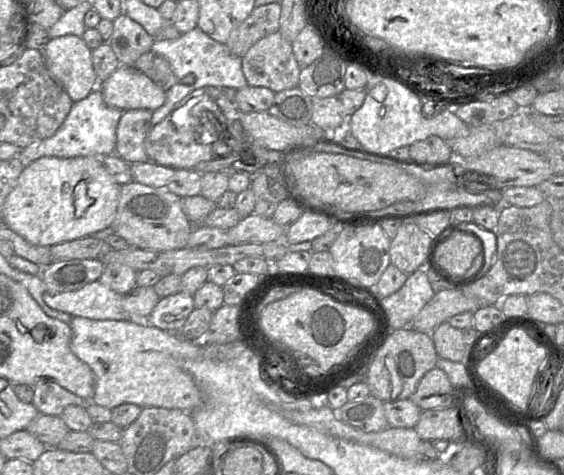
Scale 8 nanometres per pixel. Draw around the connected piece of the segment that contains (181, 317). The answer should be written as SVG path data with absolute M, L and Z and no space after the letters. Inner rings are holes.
M180 291L159 300L148 316L148 324L177 333L184 326L194 308L193 295Z

